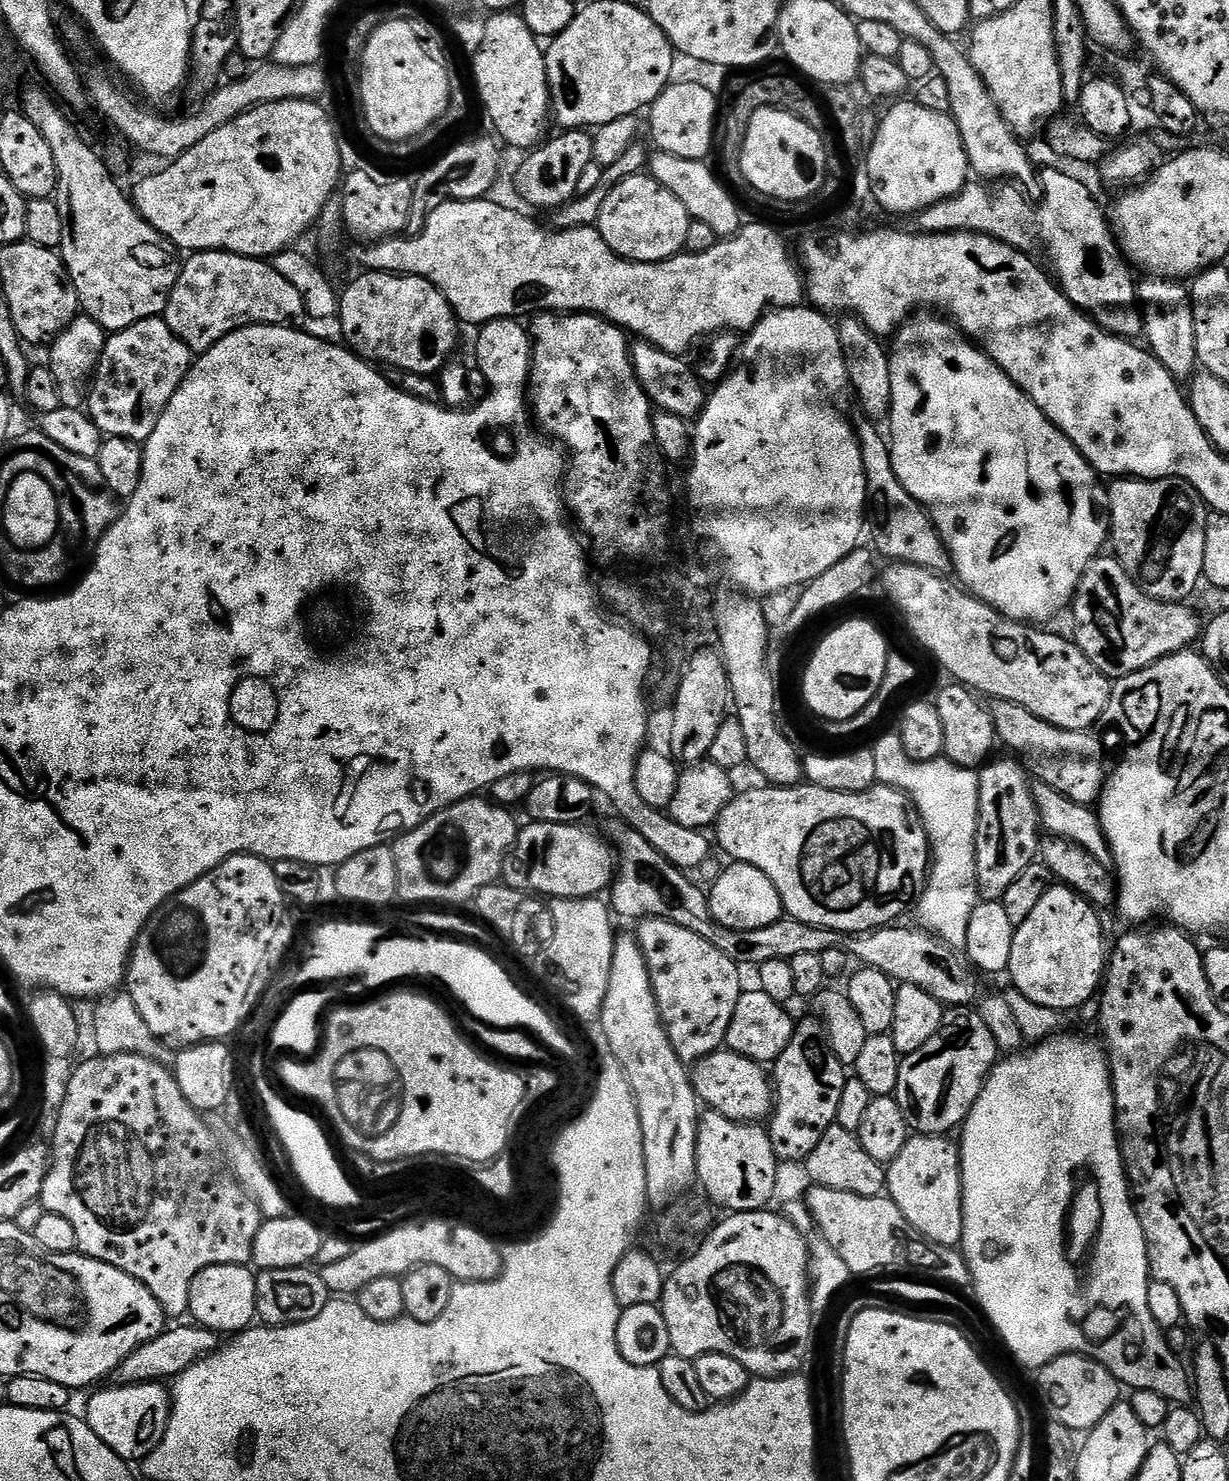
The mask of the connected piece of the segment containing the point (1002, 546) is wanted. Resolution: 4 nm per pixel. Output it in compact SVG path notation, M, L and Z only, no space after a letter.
M916 314L904 321L894 333L894 339L891 341L888 361L890 362L890 390L892 391L892 410L890 413L890 425L892 424L892 436L890 432L890 447L892 450L892 465L894 466L894 474L898 478L898 482L902 482L902 486L906 486L906 490L923 506L931 516L934 526L940 535L940 541L944 543L948 553L952 555L952 567L954 576L957 581L972 595L978 597L983 604L989 604L994 610L998 610L1003 616L1017 622L1027 622L1032 626L1047 625L1047 620L1052 620L1060 611L1067 609L1071 605L1073 596L1076 595L1076 587L1082 578L1082 574L1086 570L1086 566L1090 566L1090 562L1095 560L1097 556L1105 551L1106 545L1110 540L1110 529L1108 527L1108 490L1102 483L1101 477L1088 465L1088 459L1077 450L1070 442L1070 438L1066 438L1056 429L1050 422L1050 418L1046 418L1046 414L1042 414L1042 410L1038 410L1038 406L1031 398L1021 390L1018 385L1006 375L1001 368L990 359L986 353L977 348L951 320L940 314Z

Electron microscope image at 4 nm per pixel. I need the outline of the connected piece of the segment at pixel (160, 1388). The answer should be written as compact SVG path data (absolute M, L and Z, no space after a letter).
M163 1383L116 1384L112 1388L101 1387L93 1391L88 1400L86 1419L90 1430L129 1462L142 1462L160 1445L172 1417L172 1397Z

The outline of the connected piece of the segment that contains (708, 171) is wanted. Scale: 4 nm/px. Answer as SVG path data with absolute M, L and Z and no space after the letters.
M656 150L651 153L646 165L652 179L658 181L674 198L686 206L688 215L698 222L706 222L706 226L714 229L718 238L735 236L742 227L740 220L740 208L736 205L734 197L728 193L728 188L712 173L711 163L703 160L691 160L690 158L678 158L678 154L666 154Z

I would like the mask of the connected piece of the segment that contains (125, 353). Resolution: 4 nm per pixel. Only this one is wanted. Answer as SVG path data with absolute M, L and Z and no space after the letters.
M165 320L134 322L134 326L111 333L105 339L86 411L105 437L148 440L193 363L194 353L170 330Z

